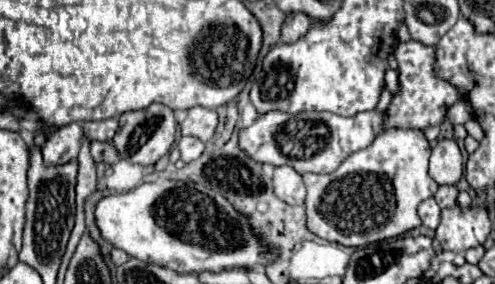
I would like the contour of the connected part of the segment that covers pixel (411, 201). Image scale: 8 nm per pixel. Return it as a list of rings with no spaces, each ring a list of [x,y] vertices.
[[[391,127],[381,131],[367,149],[349,155],[333,173],[305,173],[307,229],[325,241],[361,247],[419,227],[417,207],[439,187],[429,175],[429,155],[429,141],[421,129]]]

